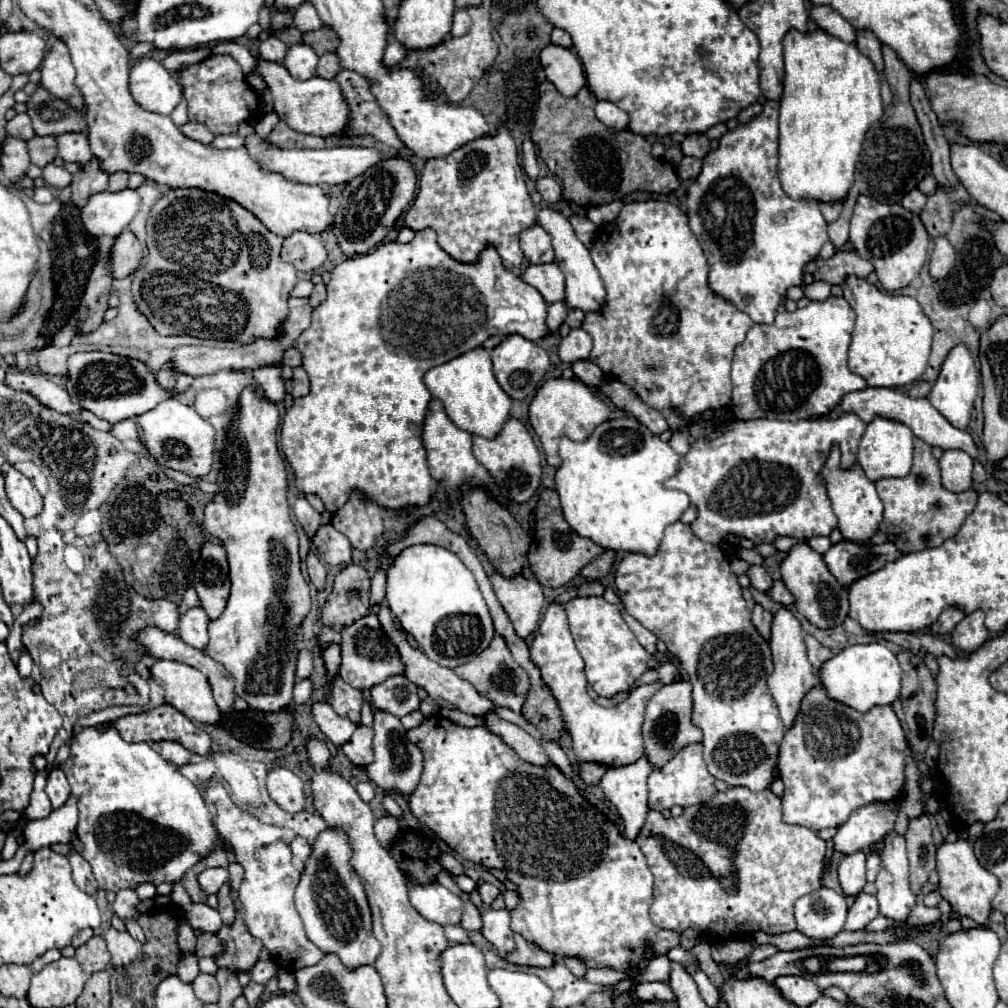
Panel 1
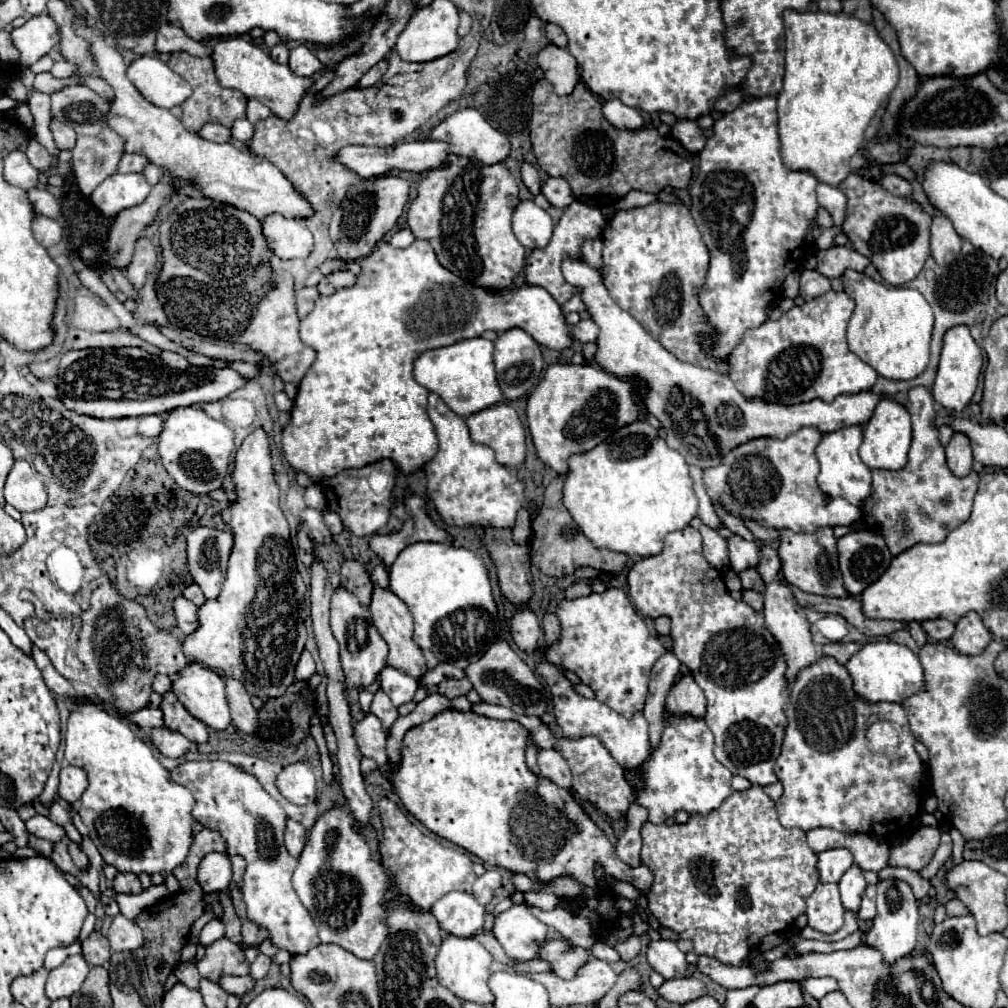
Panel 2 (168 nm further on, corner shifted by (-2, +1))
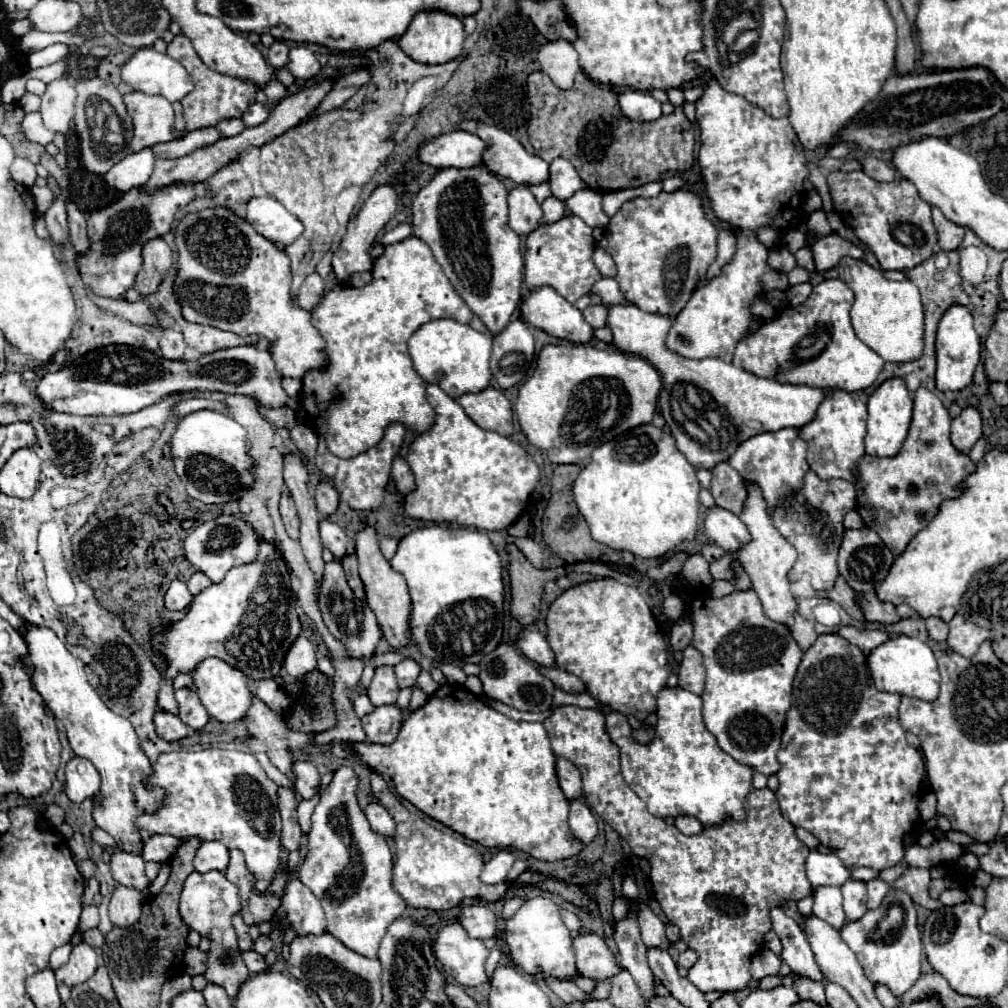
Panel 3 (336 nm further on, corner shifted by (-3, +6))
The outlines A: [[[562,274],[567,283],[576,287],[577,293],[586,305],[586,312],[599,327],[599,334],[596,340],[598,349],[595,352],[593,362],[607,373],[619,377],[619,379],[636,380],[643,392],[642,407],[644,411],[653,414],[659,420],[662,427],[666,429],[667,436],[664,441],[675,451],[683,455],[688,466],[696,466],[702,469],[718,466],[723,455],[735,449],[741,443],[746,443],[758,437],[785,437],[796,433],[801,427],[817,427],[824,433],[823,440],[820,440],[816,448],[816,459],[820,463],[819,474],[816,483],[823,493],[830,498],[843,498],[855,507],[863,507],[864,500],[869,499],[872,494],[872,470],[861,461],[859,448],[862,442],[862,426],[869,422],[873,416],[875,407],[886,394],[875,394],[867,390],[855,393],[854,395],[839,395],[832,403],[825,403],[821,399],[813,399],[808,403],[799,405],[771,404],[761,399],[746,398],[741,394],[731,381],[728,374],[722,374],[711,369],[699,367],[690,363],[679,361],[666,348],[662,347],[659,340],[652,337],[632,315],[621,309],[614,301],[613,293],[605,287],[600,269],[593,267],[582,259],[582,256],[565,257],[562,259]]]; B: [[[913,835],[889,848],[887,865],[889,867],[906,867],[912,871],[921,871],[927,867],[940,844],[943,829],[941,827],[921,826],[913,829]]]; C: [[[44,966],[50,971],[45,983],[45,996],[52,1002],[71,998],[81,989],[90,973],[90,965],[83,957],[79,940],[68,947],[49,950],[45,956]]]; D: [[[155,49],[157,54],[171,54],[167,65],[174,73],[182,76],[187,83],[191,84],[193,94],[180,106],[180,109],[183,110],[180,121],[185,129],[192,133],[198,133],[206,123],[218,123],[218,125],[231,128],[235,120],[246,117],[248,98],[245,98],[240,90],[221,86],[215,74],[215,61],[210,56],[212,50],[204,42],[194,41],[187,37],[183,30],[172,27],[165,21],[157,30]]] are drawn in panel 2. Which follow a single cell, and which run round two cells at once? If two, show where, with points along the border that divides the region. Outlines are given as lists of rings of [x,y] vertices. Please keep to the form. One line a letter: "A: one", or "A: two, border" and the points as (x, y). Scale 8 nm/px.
A: two, border (861, 426), (843, 426), (824, 434)
B: one
C: two, border (81, 954), (71, 954), (50, 972)
D: two, border (171, 54), (177, 51), (185, 51), (199, 57), (209, 56)

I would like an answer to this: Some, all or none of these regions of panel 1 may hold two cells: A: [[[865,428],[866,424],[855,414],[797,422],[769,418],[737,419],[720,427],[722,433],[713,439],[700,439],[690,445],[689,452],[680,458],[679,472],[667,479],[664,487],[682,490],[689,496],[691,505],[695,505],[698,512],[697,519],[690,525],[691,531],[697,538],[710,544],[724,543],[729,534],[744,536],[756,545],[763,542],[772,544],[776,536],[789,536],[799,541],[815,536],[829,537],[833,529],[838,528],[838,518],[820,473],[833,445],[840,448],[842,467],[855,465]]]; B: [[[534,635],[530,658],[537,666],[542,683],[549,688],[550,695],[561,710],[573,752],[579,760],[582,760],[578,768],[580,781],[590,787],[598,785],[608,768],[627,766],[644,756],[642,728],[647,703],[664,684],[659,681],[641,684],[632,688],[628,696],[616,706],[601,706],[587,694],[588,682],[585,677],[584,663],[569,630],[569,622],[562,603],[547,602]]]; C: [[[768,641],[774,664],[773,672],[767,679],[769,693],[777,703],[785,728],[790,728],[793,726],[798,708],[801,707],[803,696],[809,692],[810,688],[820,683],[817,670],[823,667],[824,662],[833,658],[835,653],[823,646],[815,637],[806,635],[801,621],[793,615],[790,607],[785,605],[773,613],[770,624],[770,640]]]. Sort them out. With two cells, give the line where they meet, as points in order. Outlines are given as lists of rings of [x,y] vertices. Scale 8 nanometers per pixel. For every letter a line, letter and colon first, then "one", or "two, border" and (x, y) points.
A: one
B: two, border (582, 761), (596, 761), (610, 766)
C: two, border (806, 635), (803, 639), (807, 659), (816, 670)

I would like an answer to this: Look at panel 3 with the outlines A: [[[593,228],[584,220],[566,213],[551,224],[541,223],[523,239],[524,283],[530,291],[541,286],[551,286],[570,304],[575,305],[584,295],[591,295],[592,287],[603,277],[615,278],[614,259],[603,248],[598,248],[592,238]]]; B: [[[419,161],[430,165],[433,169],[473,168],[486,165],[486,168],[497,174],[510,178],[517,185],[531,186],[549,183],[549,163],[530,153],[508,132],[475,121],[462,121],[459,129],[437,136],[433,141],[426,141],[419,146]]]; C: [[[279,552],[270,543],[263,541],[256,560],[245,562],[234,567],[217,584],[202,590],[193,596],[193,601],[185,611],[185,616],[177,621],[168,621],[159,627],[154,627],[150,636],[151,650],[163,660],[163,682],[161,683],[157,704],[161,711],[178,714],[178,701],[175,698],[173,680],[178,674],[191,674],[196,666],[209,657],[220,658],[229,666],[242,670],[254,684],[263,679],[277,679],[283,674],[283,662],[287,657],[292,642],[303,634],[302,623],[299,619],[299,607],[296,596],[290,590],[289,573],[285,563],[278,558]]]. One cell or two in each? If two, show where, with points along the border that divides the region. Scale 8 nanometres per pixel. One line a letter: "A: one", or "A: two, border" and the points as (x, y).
A: two, border (597, 247), (592, 251), (592, 261), (603, 276)
B: two, border (459, 129), (475, 133), (487, 145), (483, 153), (483, 162), (485, 164)
C: one

